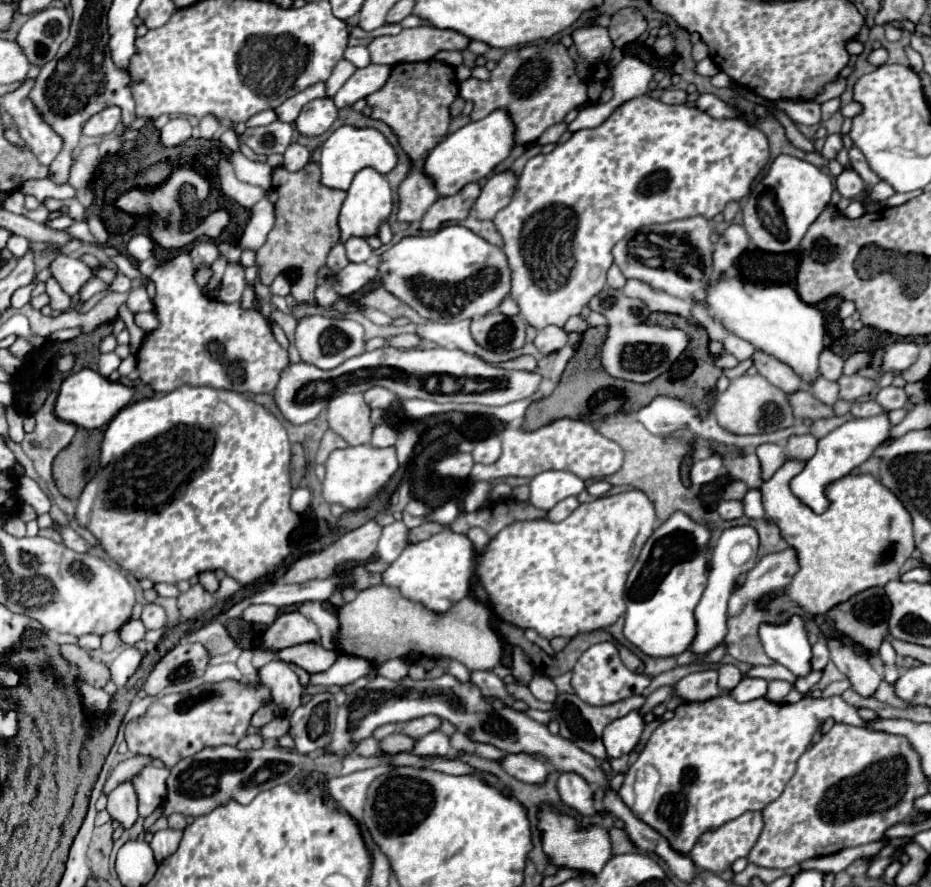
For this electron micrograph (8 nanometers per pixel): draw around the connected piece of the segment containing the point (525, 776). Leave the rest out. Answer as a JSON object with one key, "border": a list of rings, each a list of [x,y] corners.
{"border":[[[506,753],[502,759],[498,759],[498,765],[512,777],[524,781],[524,783],[542,783],[546,775],[552,771],[552,767],[538,757],[532,757],[528,753]]]}

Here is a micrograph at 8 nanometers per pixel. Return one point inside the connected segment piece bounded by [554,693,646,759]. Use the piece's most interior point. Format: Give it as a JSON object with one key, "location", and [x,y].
{"location":[581,723]}

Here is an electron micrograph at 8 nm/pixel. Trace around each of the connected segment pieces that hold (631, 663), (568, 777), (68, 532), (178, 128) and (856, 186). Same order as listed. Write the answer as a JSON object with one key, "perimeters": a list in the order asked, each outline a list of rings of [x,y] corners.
{"perimeters":[[[[616,643],[616,647],[618,647],[618,651],[620,651],[620,659],[624,661],[624,665],[626,665],[628,669],[632,669],[632,671],[642,671],[640,659],[638,659],[630,649],[626,649],[626,647],[620,645],[620,643]]],[[[560,773],[556,789],[558,789],[560,799],[568,807],[576,809],[578,813],[582,813],[586,817],[596,813],[596,807],[594,807],[594,801],[592,801],[594,791],[578,773]]],[[[58,527],[56,529],[62,533],[62,539],[64,539],[64,545],[72,551],[78,551],[78,553],[88,553],[88,543],[72,529],[72,527]]],[[[172,117],[162,129],[160,129],[160,141],[166,147],[178,145],[186,141],[192,135],[192,125],[186,117]]],[[[846,167],[838,177],[836,177],[836,189],[840,191],[840,195],[844,195],[846,199],[856,199],[862,189],[864,189],[864,181],[860,179],[860,175],[852,169]]]]}

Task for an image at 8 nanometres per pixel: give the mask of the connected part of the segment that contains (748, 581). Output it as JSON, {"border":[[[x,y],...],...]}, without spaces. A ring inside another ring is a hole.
{"border":[[[792,547],[780,553],[766,555],[752,571],[746,573],[742,587],[732,593],[728,601],[728,613],[738,615],[746,603],[760,599],[766,593],[788,587],[798,569],[798,553]]]}

